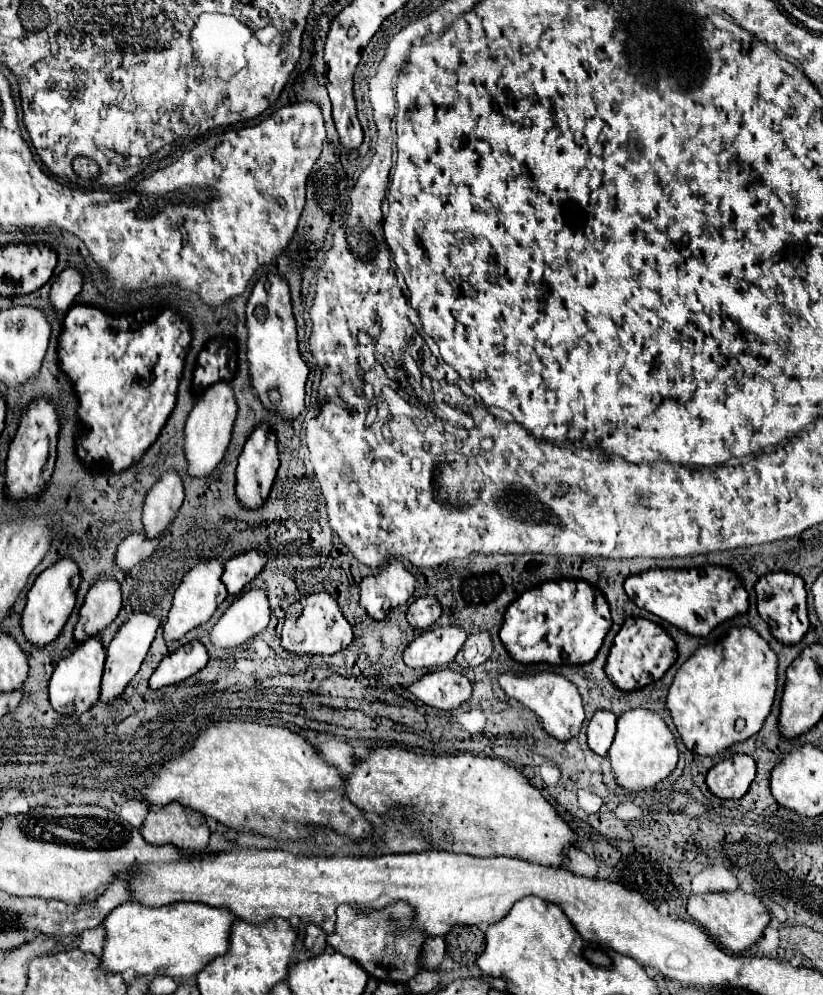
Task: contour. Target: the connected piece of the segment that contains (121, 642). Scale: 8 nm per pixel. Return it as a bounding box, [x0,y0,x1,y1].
[100,611,160,703]

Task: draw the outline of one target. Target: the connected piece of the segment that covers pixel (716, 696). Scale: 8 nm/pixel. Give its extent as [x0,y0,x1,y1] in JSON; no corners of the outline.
[666,627,778,757]

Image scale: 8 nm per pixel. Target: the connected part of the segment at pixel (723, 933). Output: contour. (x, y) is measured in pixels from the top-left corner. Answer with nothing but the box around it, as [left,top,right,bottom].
[688,889,770,953]

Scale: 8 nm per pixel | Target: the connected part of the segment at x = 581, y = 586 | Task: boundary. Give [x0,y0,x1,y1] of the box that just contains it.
[500,581,612,665]

